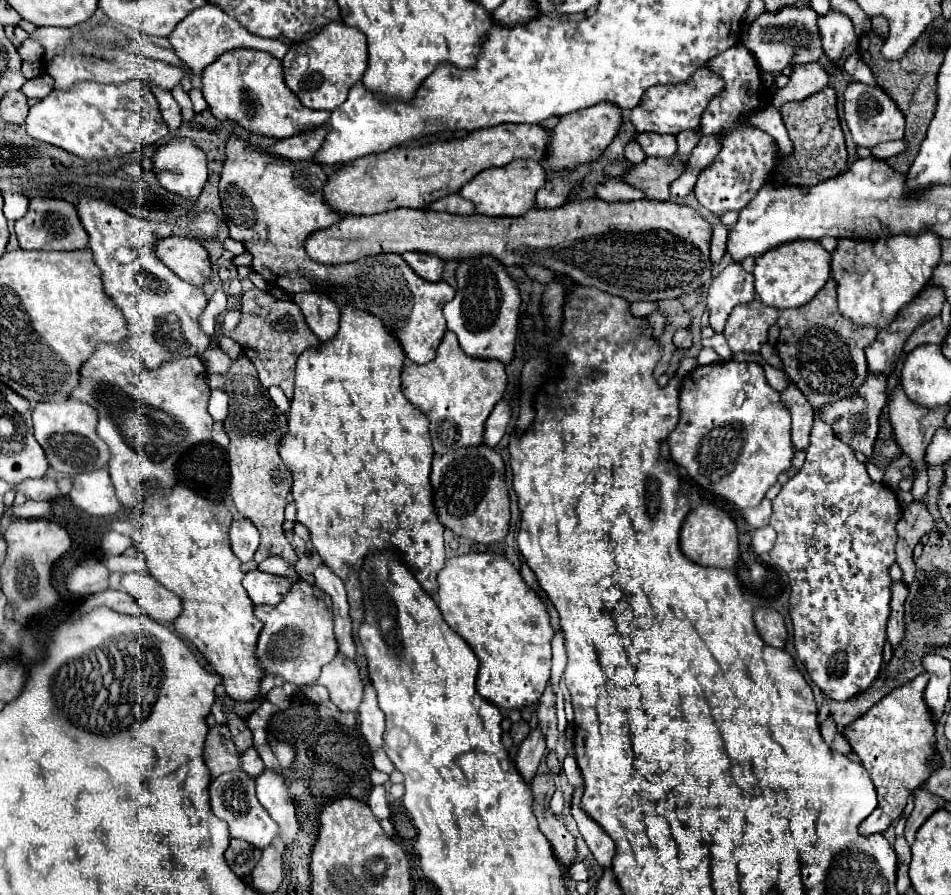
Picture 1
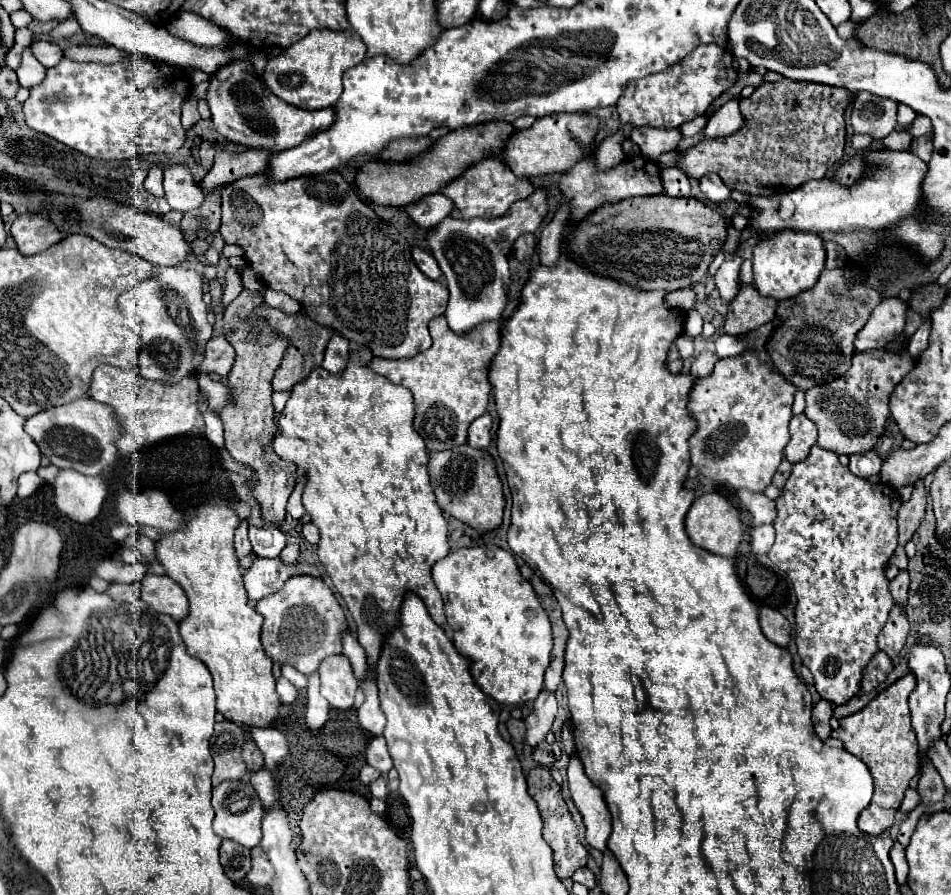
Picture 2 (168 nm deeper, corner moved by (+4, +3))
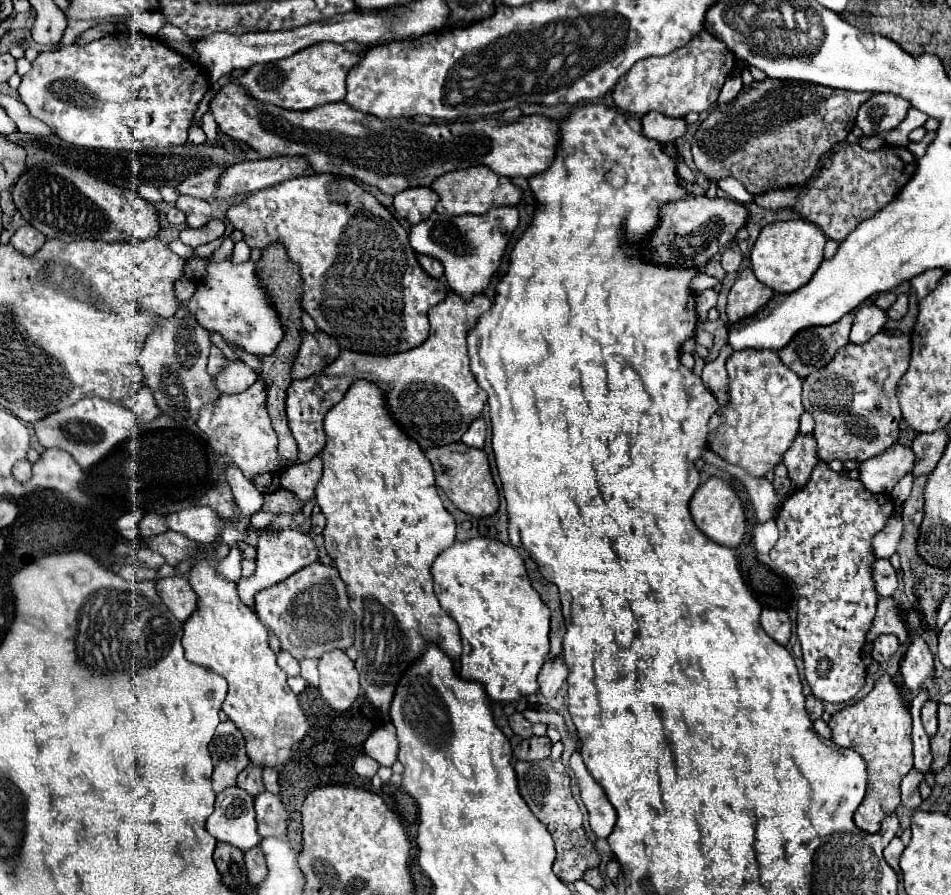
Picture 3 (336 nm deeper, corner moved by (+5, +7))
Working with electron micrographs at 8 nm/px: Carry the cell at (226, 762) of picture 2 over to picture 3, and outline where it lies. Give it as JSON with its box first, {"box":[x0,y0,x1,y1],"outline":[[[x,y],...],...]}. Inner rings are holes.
{"box":[209,721,249,793],"outline":[[[221,721],[209,743],[213,755],[213,791],[221,793],[223,789],[235,785],[237,775],[247,767],[249,757],[245,753],[245,739],[231,721]]]}

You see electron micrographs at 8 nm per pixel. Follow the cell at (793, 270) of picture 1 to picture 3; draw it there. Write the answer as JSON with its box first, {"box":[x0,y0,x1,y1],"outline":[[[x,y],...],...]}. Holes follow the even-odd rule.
{"box":[751,219,827,293],"outline":[[[791,219],[791,221],[777,221],[769,223],[761,229],[753,251],[751,251],[751,265],[755,277],[771,287],[777,293],[793,293],[809,283],[813,273],[819,269],[823,261],[823,247],[827,243],[827,237],[823,231],[803,219]]]}

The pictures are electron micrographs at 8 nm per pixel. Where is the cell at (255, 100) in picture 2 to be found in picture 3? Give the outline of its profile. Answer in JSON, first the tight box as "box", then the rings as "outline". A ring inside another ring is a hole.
{"box":[211,83,559,195],"outline":[[[229,83],[211,101],[211,113],[219,125],[219,129],[253,147],[261,157],[275,155],[305,155],[315,173],[339,173],[347,177],[361,179],[363,183],[379,187],[387,195],[397,195],[405,187],[429,185],[435,177],[455,171],[467,169],[473,165],[487,165],[505,177],[533,177],[547,171],[555,159],[557,143],[559,143],[559,121],[549,119],[545,115],[527,115],[513,123],[501,125],[493,119],[479,121],[459,121],[459,123],[431,123],[421,125],[413,119],[377,119],[373,115],[361,113],[349,107],[345,101],[327,103],[323,107],[315,107],[311,111],[283,111],[283,107],[275,107],[271,103],[259,103],[259,99],[251,99],[243,87],[237,83]]]}

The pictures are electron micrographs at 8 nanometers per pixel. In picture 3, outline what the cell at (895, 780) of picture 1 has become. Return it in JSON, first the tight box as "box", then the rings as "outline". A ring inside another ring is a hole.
{"box":[829,675,913,833],"outline":[[[881,675],[867,697],[833,713],[829,727],[833,731],[833,743],[857,751],[867,763],[869,785],[863,803],[855,811],[855,825],[867,833],[877,833],[881,821],[899,807],[899,783],[913,769],[911,705],[895,679],[891,675]]]}

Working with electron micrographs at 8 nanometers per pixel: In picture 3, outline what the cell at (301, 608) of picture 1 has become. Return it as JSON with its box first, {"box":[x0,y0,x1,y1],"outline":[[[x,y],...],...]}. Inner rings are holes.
{"box":[255,561,355,661],"outline":[[[319,561],[311,567],[303,567],[303,571],[297,571],[291,579],[259,591],[255,595],[255,613],[261,623],[277,635],[281,649],[299,661],[309,657],[319,659],[331,649],[345,651],[353,645],[355,613],[349,607],[345,583],[335,567],[321,565]]]}

